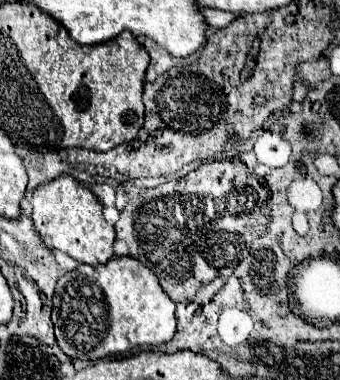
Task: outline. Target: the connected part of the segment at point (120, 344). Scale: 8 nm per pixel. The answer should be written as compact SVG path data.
M114 256L104 266L78 264L74 270L66 272L58 280L52 296L52 322L54 322L56 342L60 350L68 354L72 360L78 358L78 360L94 362L106 358L108 354L128 352L136 346L144 346L144 344L156 346L168 342L176 334L174 310L176 304L160 286L158 276L132 256Z

